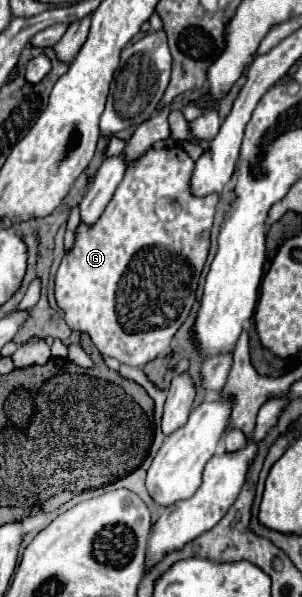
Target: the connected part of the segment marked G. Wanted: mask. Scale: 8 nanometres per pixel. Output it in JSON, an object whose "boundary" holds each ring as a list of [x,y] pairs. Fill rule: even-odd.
{"boundary":[[[173,146],[173,148],[161,148],[161,150],[149,150],[145,152],[133,166],[127,168],[121,184],[117,186],[115,190],[115,196],[113,200],[109,202],[109,206],[105,208],[103,216],[97,220],[95,226],[79,226],[77,228],[77,240],[75,240],[75,246],[71,252],[65,254],[65,258],[61,260],[61,266],[57,270],[57,276],[55,276],[55,298],[57,298],[57,304],[59,304],[59,310],[63,310],[65,314],[65,322],[71,330],[77,330],[77,332],[87,332],[93,340],[93,344],[97,346],[97,350],[107,358],[117,358],[121,364],[127,364],[127,366],[145,366],[147,362],[155,360],[159,354],[163,354],[167,348],[169,348],[169,342],[173,338],[173,334],[179,330],[179,326],[185,322],[185,318],[189,316],[191,312],[191,306],[195,302],[195,290],[197,290],[197,282],[199,282],[199,276],[201,276],[201,270],[203,270],[203,264],[207,260],[207,252],[209,252],[209,232],[211,232],[211,224],[213,224],[213,216],[215,216],[215,208],[217,208],[217,202],[219,202],[219,196],[217,194],[211,194],[211,196],[205,196],[205,198],[195,198],[191,196],[189,192],[189,180],[191,180],[191,172],[193,172],[193,160],[191,156],[181,148],[181,146]],[[163,196],[173,196],[173,200],[177,200],[179,204],[179,214],[169,220],[169,222],[163,222],[159,220],[159,216],[155,214],[155,204],[157,200],[161,200]]]}

